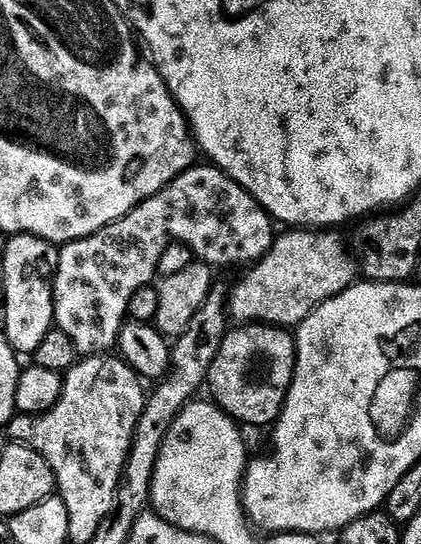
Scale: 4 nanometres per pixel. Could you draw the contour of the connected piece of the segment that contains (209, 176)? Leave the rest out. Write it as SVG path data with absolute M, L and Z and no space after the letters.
M209 163L195 164L193 167L185 169L179 177L172 179L170 185L165 185L160 192L156 195L152 195L146 201L142 202L142 204L137 205L131 213L124 215L116 223L112 223L108 227L96 231L96 235L88 235L84 239L70 241L67 245L63 245L58 249L58 268L54 271L54 324L56 329L63 332L64 335L71 340L76 353L82 357L96 357L109 354L111 350L117 346L118 336L120 335L123 324L127 320L130 312L131 301L135 300L135 298L141 294L138 292L140 292L150 280L155 280L155 278L158 277L158 264L160 263L160 257L164 254L164 251L168 246L174 242L184 244L194 255L200 254L199 252L201 249L206 253L210 253L215 249L216 252L222 253L222 261L224 264L238 264L242 265L241 267L250 267L257 263L261 257L265 257L267 251L274 245L275 236L276 225L270 214L262 208L259 201L255 201L252 195L248 195L244 191L244 187L240 187L240 183L236 183L227 173L222 173Z

